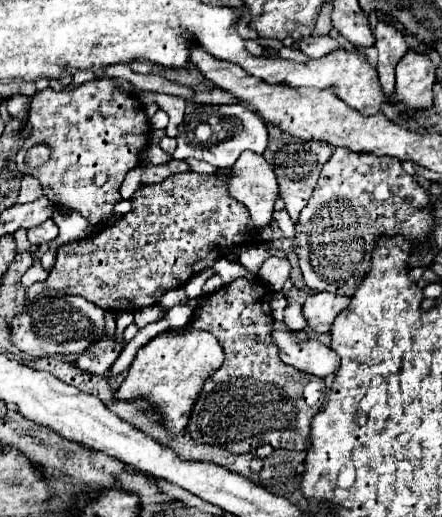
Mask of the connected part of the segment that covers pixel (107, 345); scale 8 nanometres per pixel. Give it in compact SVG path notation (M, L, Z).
M101 336L101 340L93 342L93 346L89 346L89 352L85 352L83 356L77 358L77 366L85 372L91 374L107 374L109 368L113 366L113 362L117 360L117 356L121 354L125 342L117 340L115 336Z

